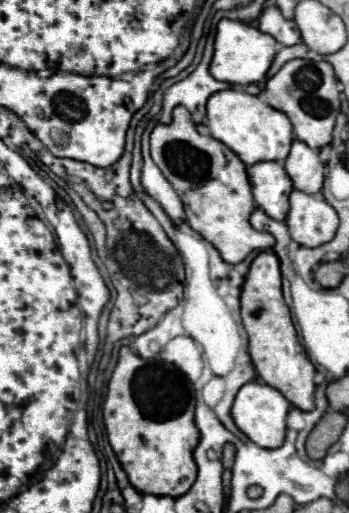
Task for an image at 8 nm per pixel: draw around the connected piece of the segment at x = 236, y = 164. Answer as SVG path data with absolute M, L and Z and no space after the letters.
M186 107L174 109L170 125L154 127L150 151L154 163L180 195L190 227L210 241L226 263L240 263L252 251L272 249L274 237L252 229L248 221L254 211L254 199L244 163L224 143L210 135L200 135Z

